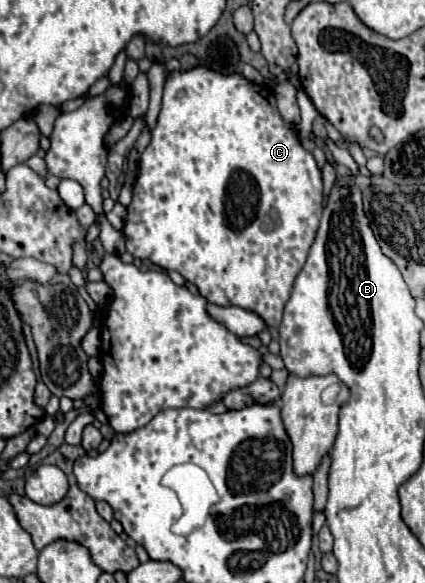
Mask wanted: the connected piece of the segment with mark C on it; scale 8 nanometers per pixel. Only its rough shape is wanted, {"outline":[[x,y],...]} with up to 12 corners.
{"outline":[[174,71],[122,229],[278,327],[322,175],[274,91]]}

